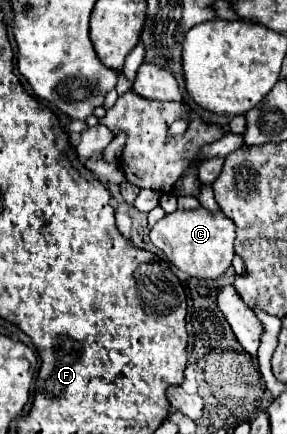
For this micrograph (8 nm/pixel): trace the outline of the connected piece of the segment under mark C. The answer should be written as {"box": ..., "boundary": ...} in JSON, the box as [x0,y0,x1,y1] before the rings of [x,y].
{"box":[151,210,235,280],"boundary":[[[175,210],[151,228],[151,242],[165,252],[165,256],[185,274],[201,280],[215,280],[227,272],[235,256],[235,224],[223,212]]]}

